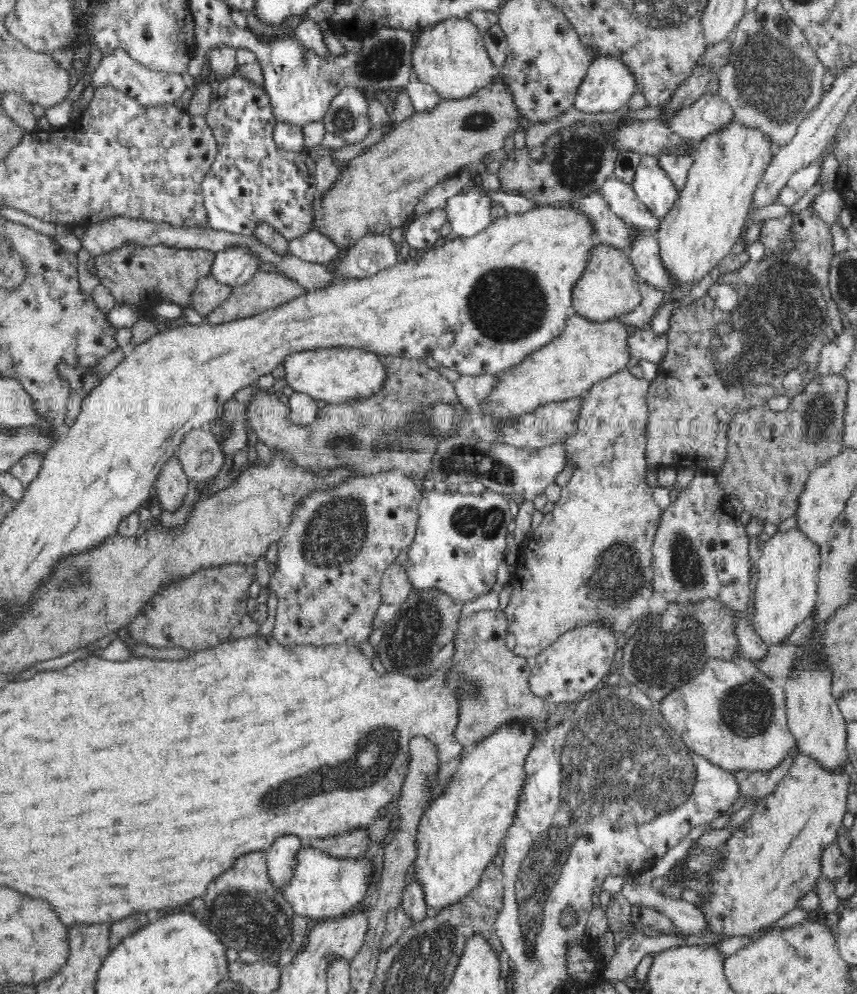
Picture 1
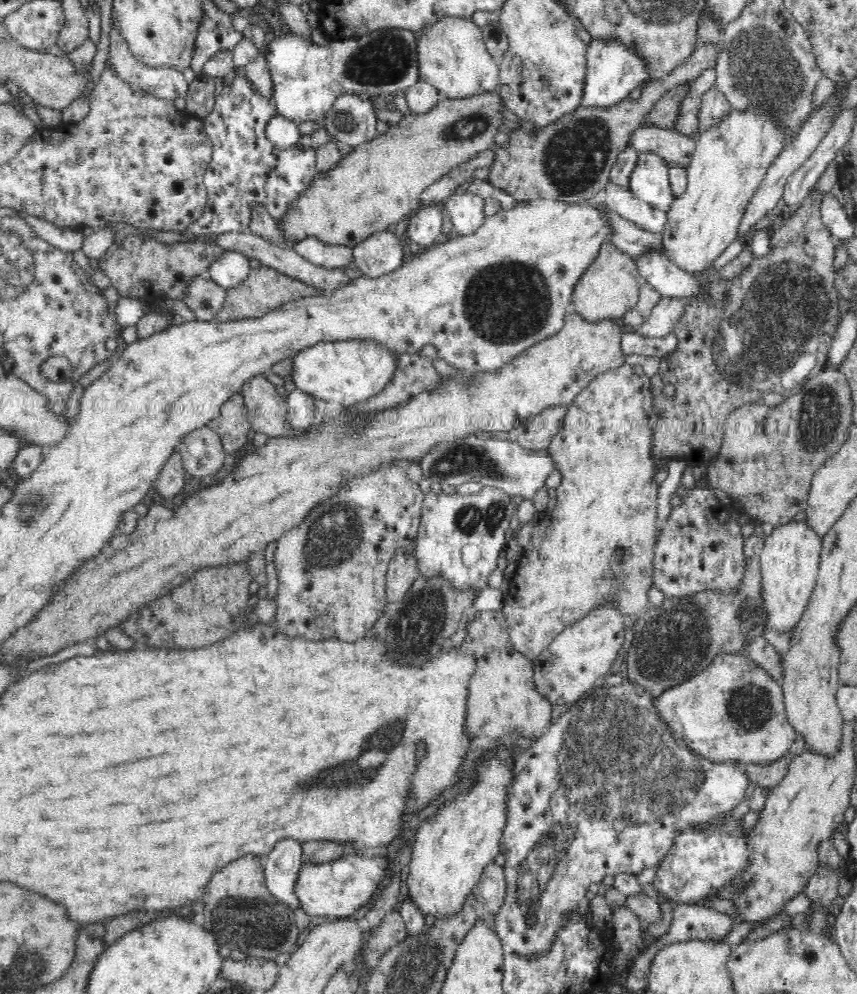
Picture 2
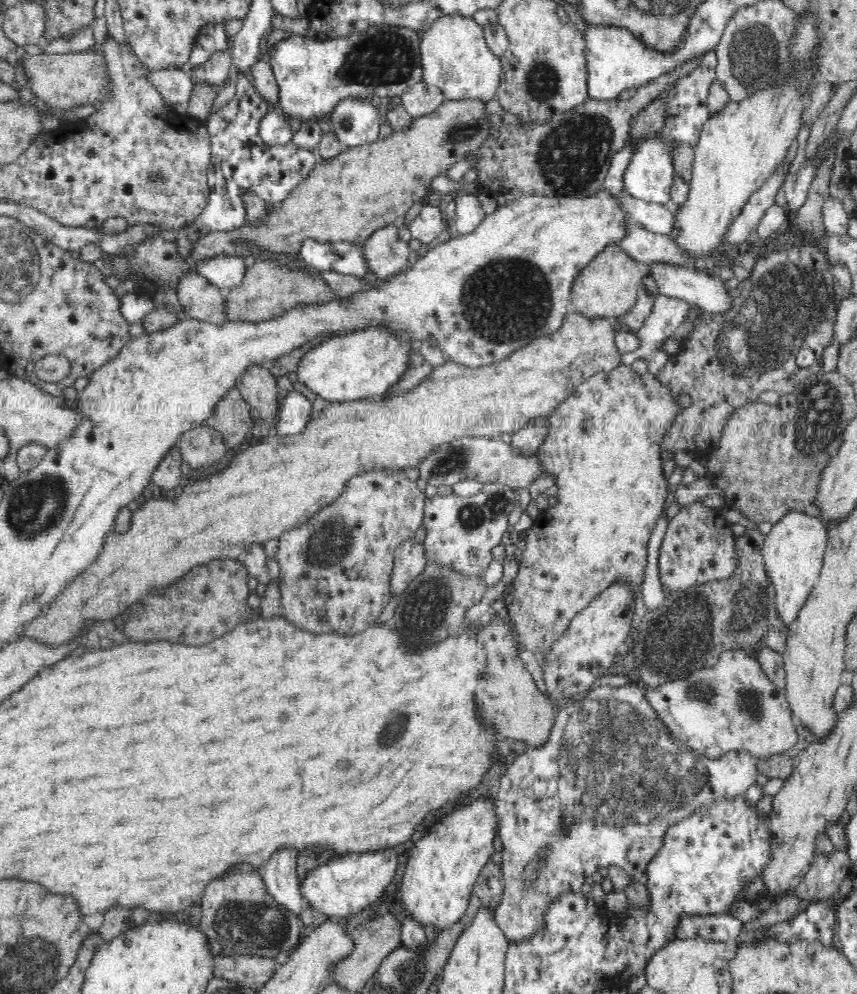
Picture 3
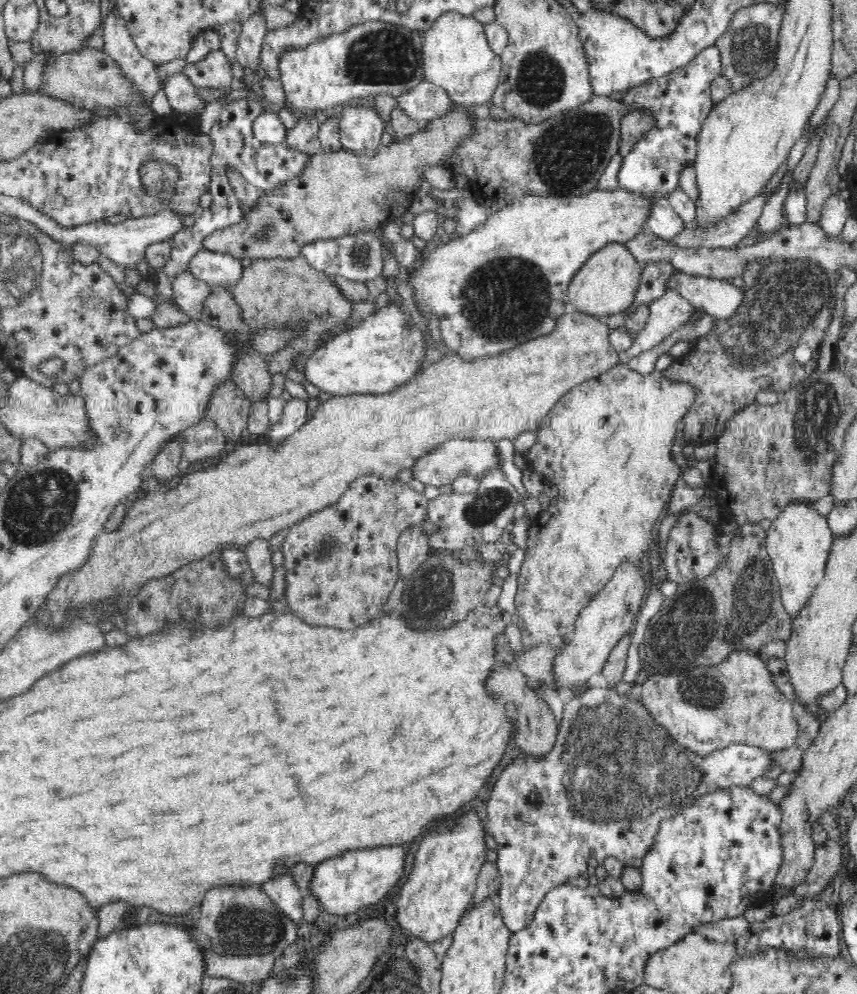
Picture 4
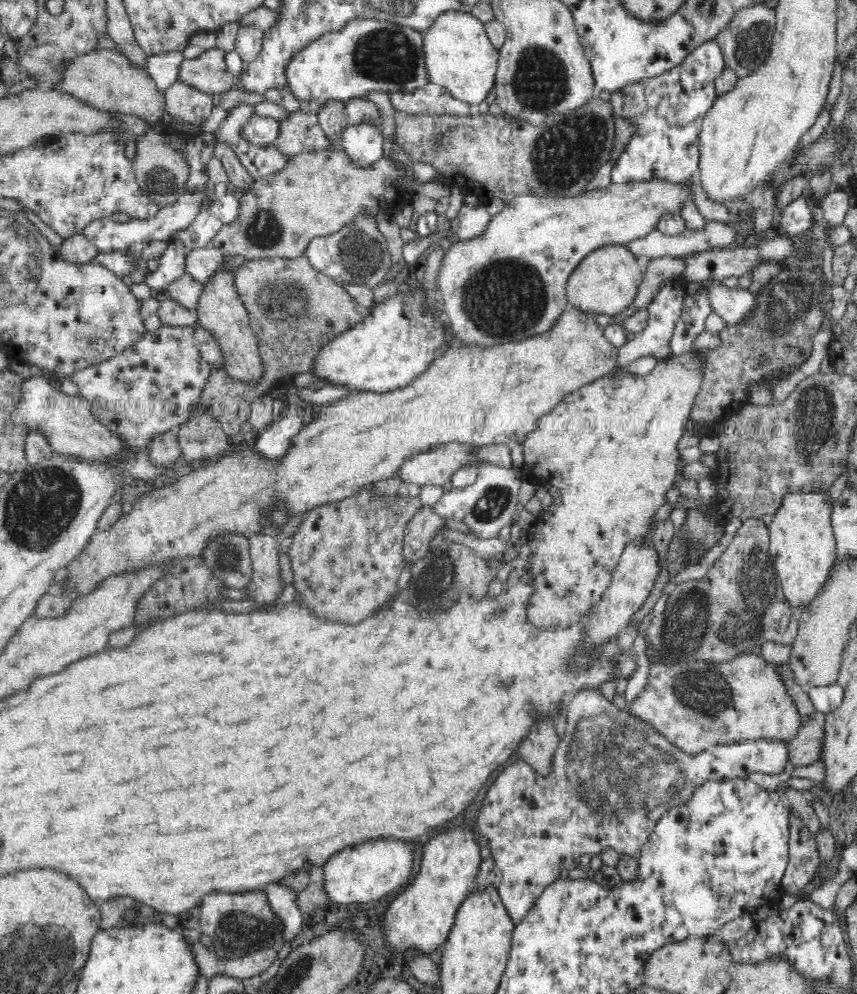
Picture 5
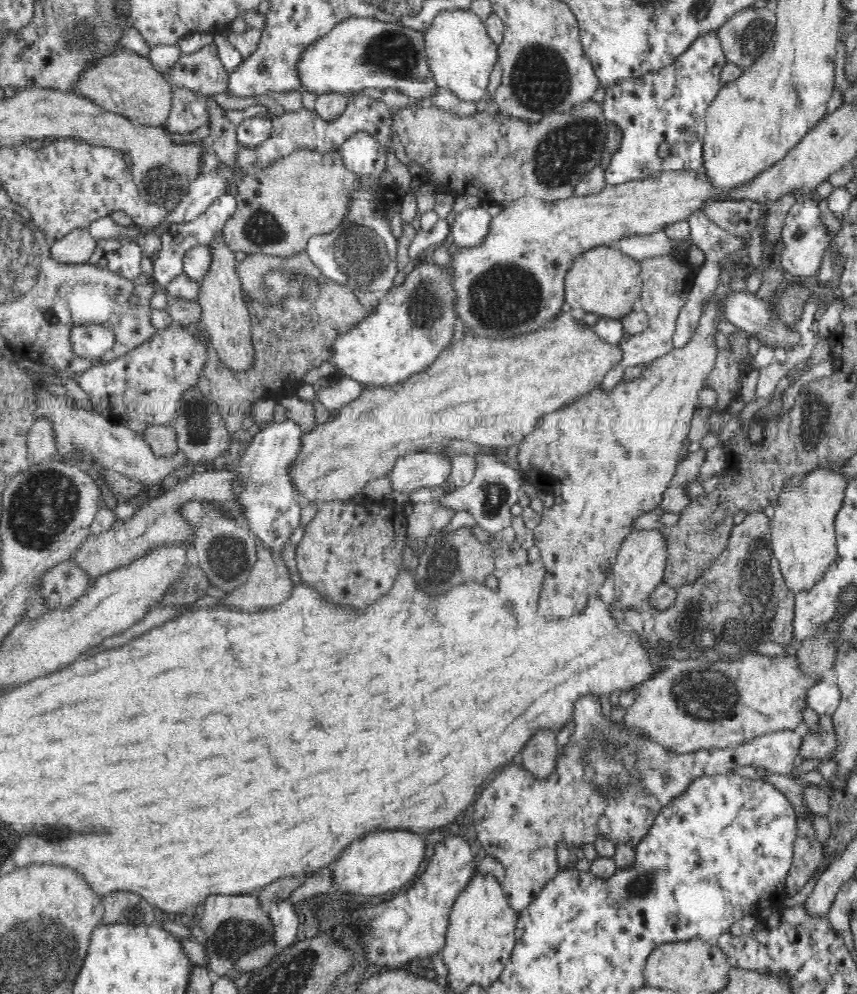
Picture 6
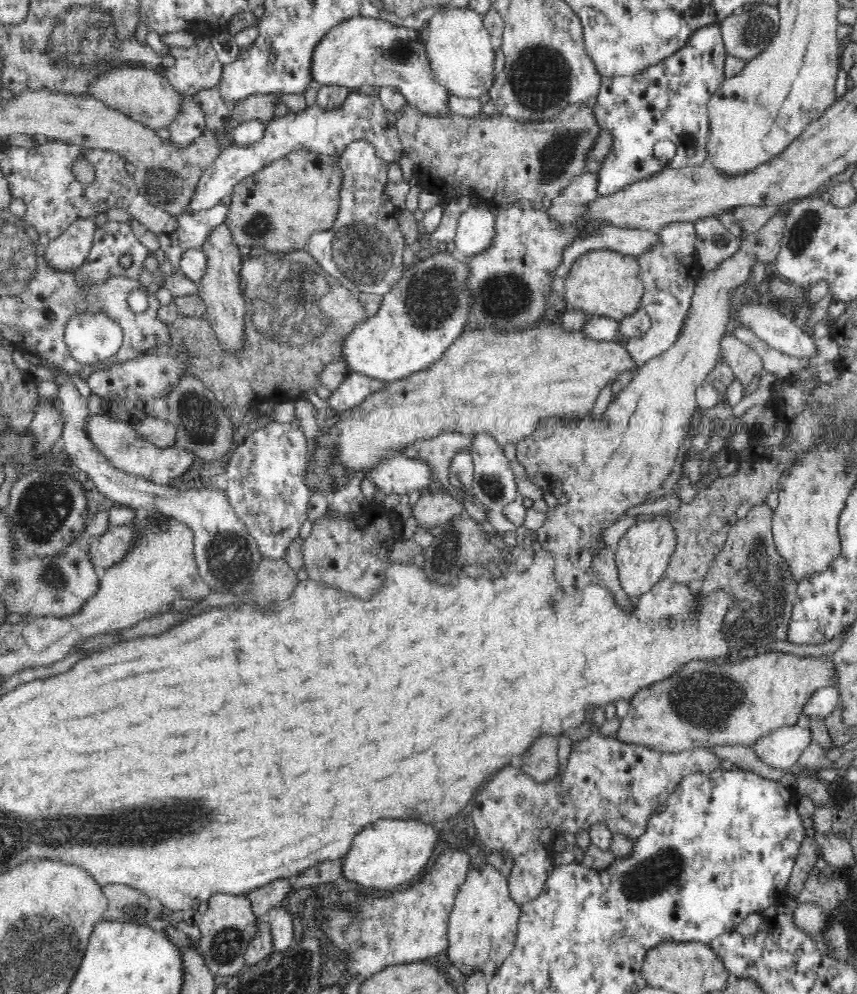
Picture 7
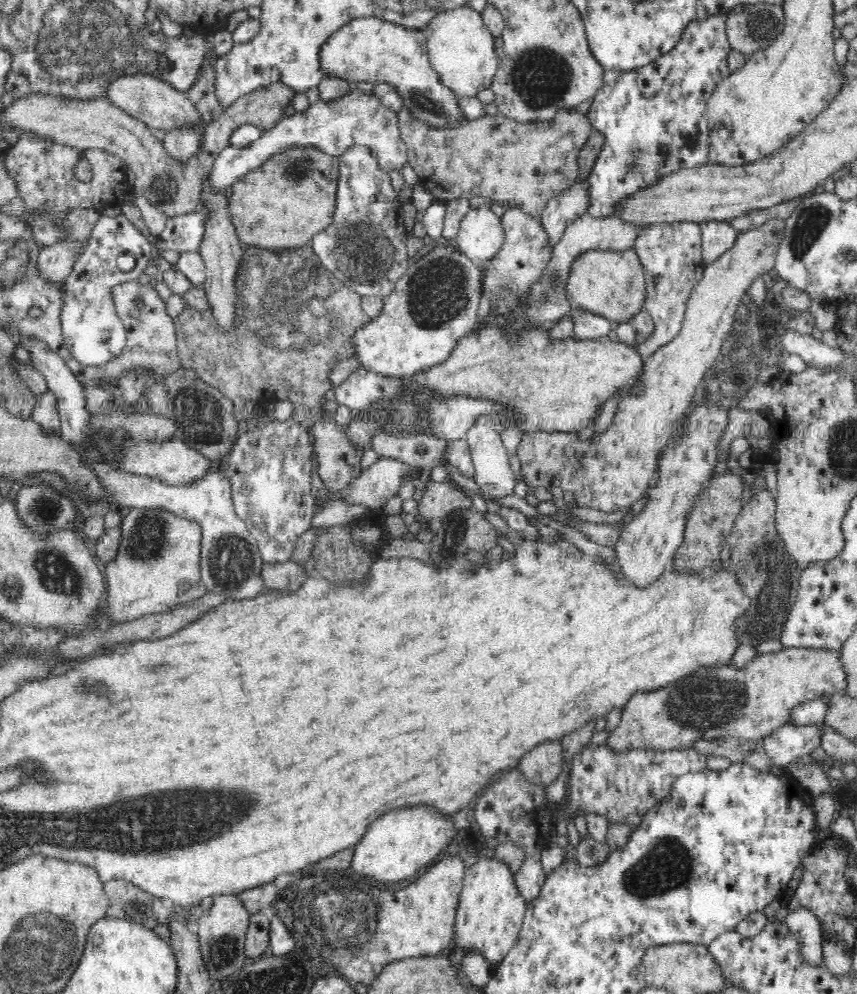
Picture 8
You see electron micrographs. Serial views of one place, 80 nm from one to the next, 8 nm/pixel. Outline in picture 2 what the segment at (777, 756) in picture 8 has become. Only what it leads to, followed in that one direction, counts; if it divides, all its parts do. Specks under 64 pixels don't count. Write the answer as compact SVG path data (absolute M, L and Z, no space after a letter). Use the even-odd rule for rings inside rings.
M600 682L598 687L590 689L582 698L569 704L568 712L561 714L555 724L551 724L542 736L536 738L528 749L518 756L513 766L514 778L509 786L509 803L506 806L507 825L503 830L505 856L505 899L495 918L495 931L505 950L512 950L525 959L537 959L546 955L554 946L555 934L574 919L587 918L591 900L586 897L592 883L600 883L605 876L617 874L637 875L640 870L658 864L665 857L666 851L673 847L673 838L678 830L687 829L690 825L703 823L714 818L722 811L730 810L743 801L748 788L748 777L740 769L741 762L715 763L686 746L676 736L666 722L662 721L654 705L654 700L642 687L624 683L610 686Z

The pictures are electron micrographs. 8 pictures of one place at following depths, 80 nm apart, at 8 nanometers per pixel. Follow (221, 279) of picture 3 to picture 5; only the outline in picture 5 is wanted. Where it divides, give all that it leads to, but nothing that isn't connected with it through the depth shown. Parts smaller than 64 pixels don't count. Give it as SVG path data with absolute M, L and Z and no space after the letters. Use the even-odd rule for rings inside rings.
M210 245L190 251L185 259L186 272L203 284L207 283L216 271L226 270L234 274L239 264L237 258Z

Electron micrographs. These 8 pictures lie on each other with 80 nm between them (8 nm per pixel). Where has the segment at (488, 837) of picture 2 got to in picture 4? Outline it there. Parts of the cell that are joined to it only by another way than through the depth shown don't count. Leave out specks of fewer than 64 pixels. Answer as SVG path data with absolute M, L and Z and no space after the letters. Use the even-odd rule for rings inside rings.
M473 808L457 816L454 824L444 828L442 833L428 833L414 850L414 860L411 872L402 884L398 904L398 928L402 928L406 936L422 939L426 942L436 942L436 940L447 940L451 933L454 933L459 926L462 915L471 906L473 892L476 890L477 878L484 862L486 862L486 839L488 835L483 826L483 816L479 817L478 812Z

